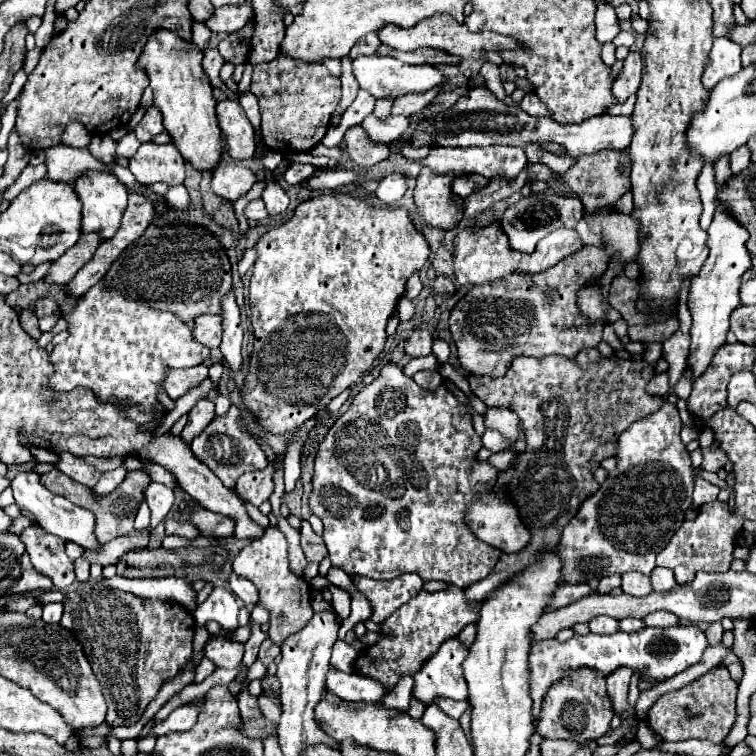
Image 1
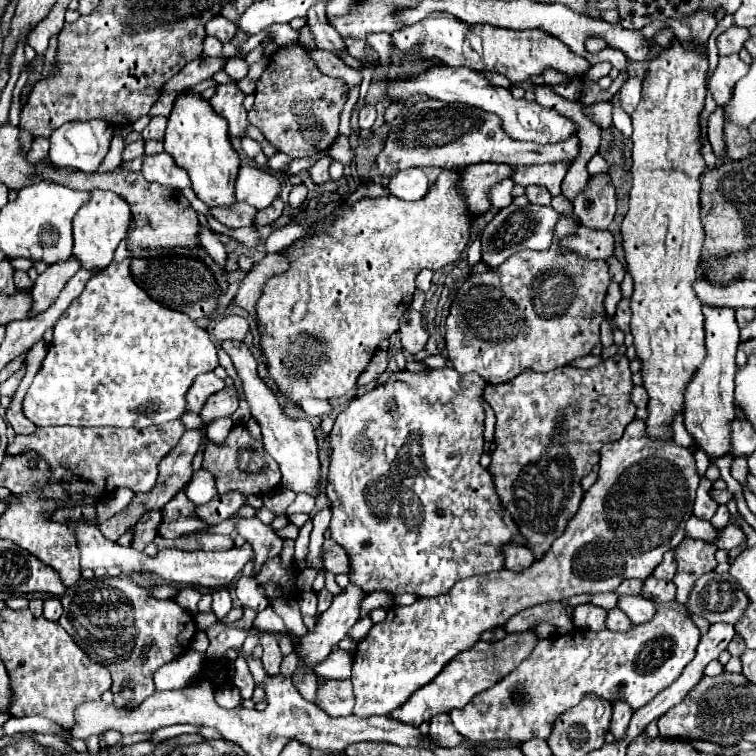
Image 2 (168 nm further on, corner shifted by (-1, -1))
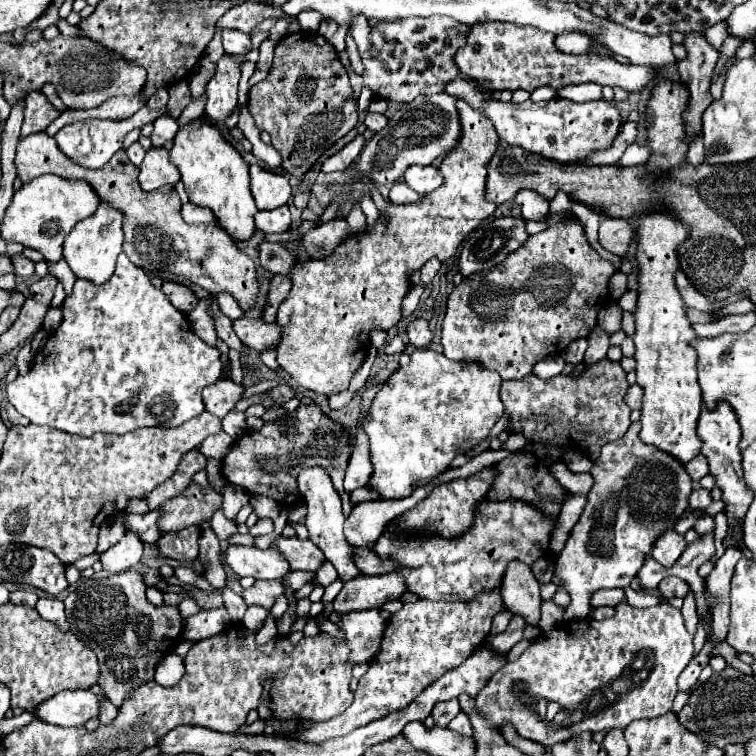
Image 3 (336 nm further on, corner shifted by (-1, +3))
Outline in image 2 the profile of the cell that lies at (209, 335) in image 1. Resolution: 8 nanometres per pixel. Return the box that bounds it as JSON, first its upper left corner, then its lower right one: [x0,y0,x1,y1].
[213,315,247,341]

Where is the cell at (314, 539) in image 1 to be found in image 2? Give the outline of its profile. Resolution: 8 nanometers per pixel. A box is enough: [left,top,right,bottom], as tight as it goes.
[321,539,347,573]

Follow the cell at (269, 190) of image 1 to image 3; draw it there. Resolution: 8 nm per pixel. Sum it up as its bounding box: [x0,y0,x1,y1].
[255,205,291,233]

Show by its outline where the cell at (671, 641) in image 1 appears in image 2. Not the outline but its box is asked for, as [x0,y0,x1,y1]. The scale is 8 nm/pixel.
[449,607,701,741]

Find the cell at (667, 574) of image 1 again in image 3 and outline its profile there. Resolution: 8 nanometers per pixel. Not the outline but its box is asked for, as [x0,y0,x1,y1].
[651,531,687,567]

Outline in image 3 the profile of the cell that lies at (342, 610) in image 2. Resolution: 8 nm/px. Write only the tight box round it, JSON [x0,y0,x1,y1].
[333,573,409,615]

